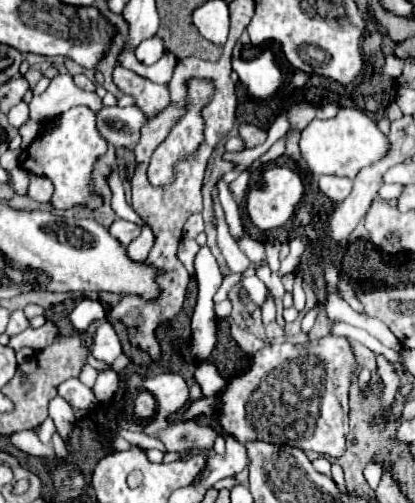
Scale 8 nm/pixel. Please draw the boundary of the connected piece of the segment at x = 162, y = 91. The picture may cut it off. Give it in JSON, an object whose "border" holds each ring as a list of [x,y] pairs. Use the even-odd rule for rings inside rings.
{"border":[[[126,68],[114,70],[114,82],[124,94],[132,94],[136,98],[136,106],[148,112],[148,116],[156,116],[168,106],[170,92],[166,84],[152,84]]]}

